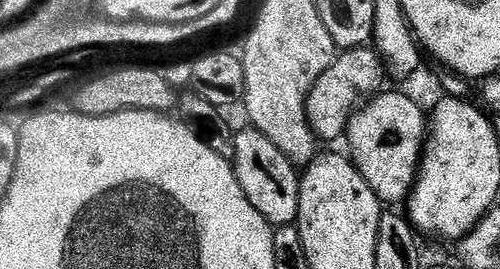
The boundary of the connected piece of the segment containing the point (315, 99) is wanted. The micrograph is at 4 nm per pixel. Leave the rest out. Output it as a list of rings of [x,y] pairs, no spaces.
[[[368,45],[353,49],[342,49],[333,59],[333,66],[315,80],[305,101],[305,115],[309,126],[322,143],[333,142],[344,135],[349,126],[349,118],[363,100],[376,95],[382,89],[381,81],[387,78],[387,66],[376,49]]]

